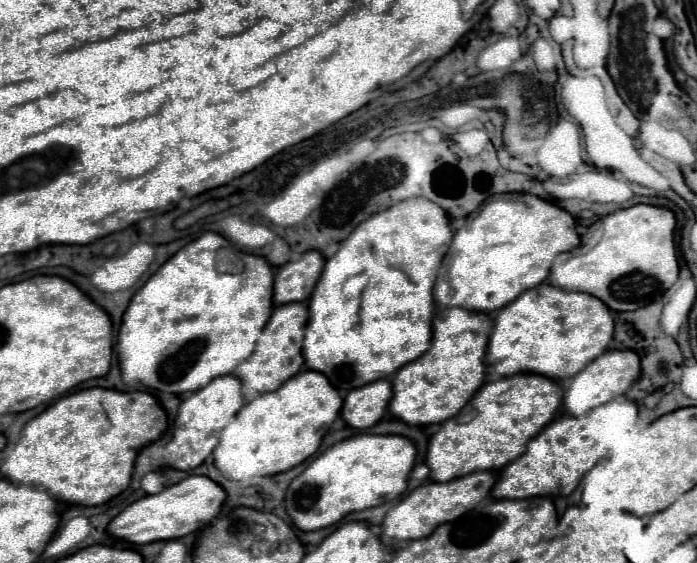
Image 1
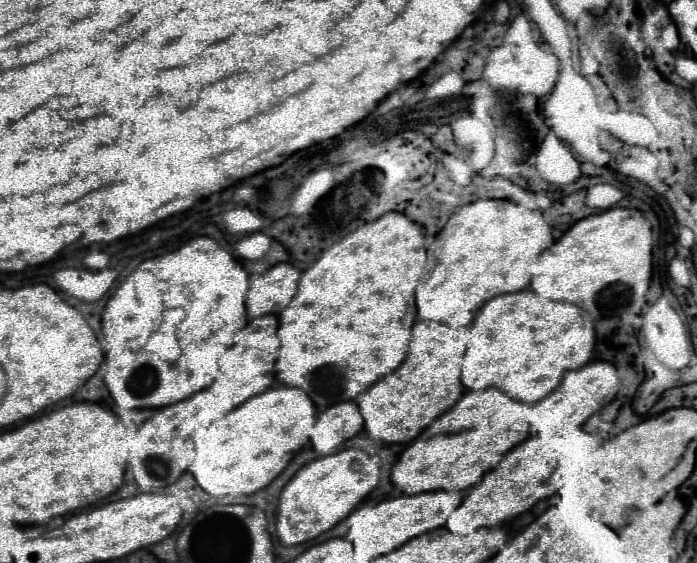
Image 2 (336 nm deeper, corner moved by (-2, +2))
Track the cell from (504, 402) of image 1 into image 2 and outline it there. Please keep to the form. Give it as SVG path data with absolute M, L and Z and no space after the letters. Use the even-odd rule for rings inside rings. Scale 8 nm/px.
M489 386L483 390L469 390L463 398L441 418L437 418L429 428L425 428L401 454L399 462L393 466L393 482L405 494L421 494L429 490L467 490L481 482L481 478L499 466L499 460L517 444L529 438L529 422L523 416L523 404L505 394L503 390Z

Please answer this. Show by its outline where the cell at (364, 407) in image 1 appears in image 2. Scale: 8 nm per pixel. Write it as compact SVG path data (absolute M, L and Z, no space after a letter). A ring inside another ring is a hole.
M345 400L327 408L319 416L311 432L311 440L319 454L331 454L341 442L361 432L363 426L365 426L365 420L361 418L361 412L357 410L357 402Z

